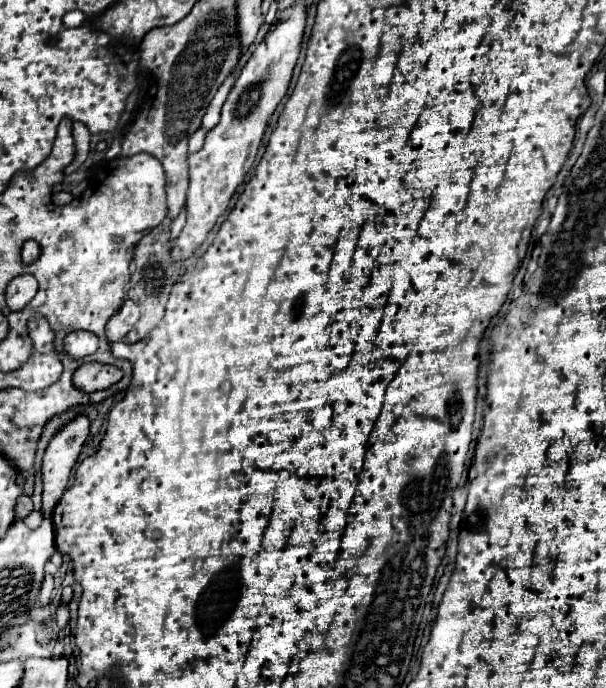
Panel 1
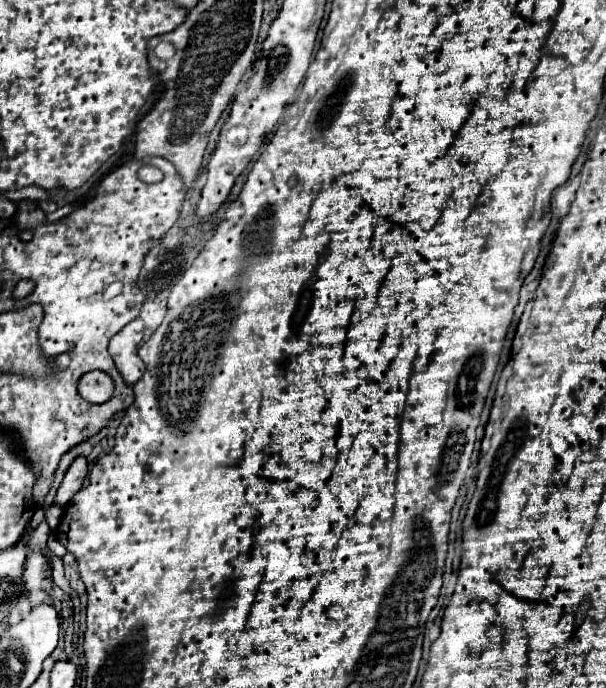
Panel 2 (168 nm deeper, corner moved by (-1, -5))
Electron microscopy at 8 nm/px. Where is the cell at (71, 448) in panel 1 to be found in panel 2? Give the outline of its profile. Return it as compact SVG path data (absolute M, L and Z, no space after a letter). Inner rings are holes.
M77 457L75 463L65 473L65 479L63 479L63 483L61 483L61 487L59 487L57 495L55 495L55 501L59 501L59 505L67 505L71 501L71 497L81 491L83 483L85 483L85 477L87 477L87 471L89 471L87 459Z

